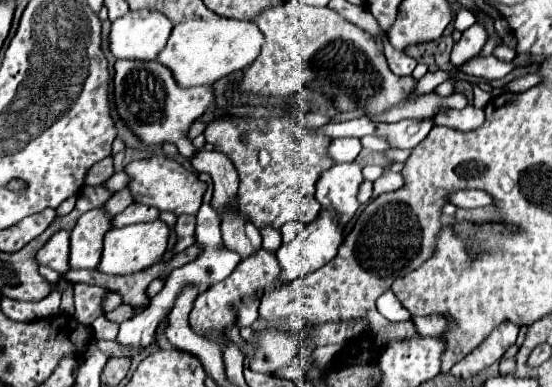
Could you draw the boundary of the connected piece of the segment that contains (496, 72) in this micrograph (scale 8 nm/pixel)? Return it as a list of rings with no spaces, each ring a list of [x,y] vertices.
[[[479,55],[479,57],[473,57],[467,63],[463,63],[459,67],[459,71],[465,73],[465,75],[483,77],[487,81],[491,81],[491,79],[503,79],[515,67],[515,63],[525,61],[525,59],[529,59],[529,55],[517,55],[515,61],[505,63],[505,61],[499,61],[495,55]]]

